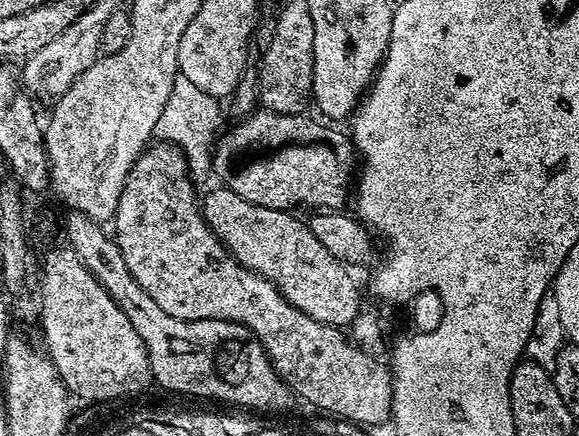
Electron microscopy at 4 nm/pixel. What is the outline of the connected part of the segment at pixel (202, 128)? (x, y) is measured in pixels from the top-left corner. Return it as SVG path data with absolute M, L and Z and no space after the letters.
M178 74L168 94L168 101L161 109L159 119L156 120L153 135L159 141L169 142L182 151L191 179L198 184L208 181L213 175L213 144L219 129L217 128L220 120L219 106L221 106L219 99L201 91L183 74Z

